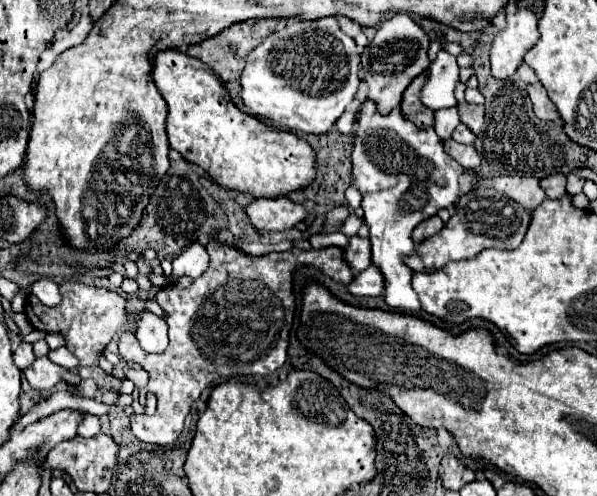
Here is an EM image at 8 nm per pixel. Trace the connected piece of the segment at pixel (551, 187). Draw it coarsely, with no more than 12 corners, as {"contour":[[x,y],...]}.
{"contour":[[549,175],[541,179],[541,187],[551,199],[565,193],[565,175]]}

